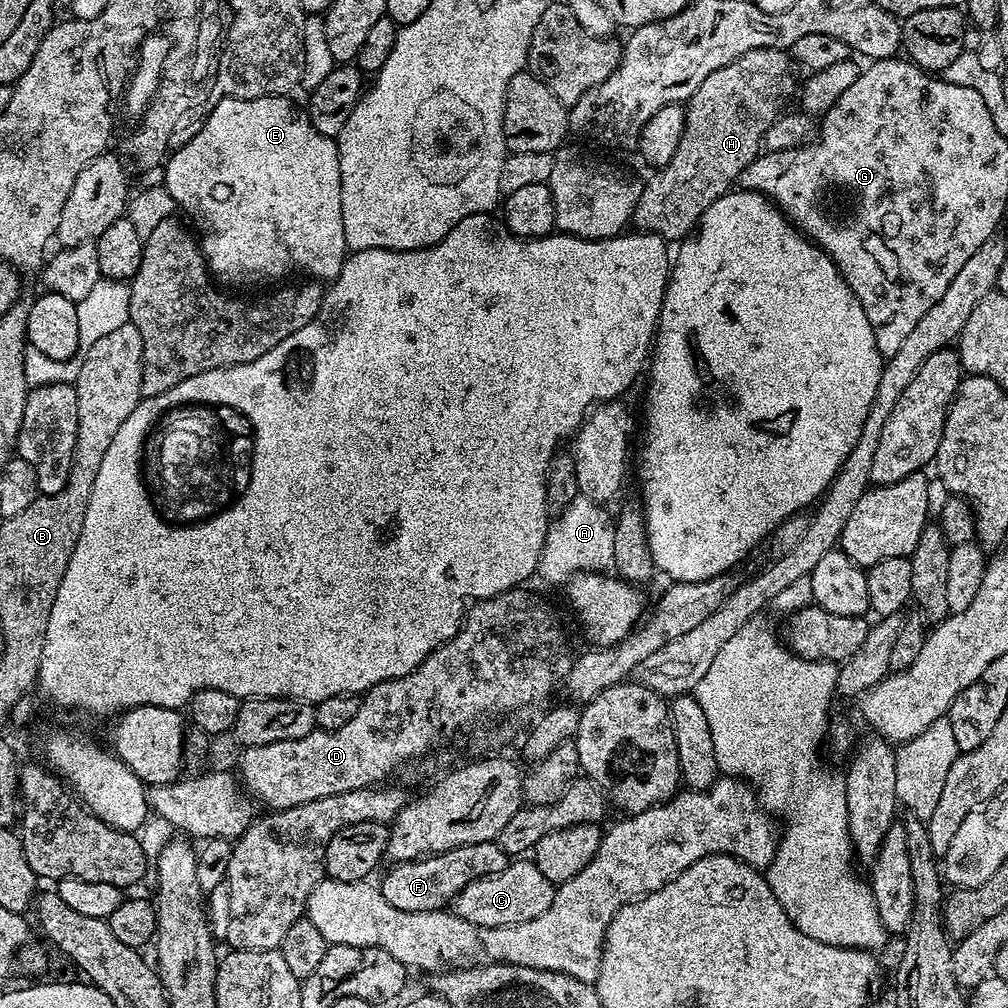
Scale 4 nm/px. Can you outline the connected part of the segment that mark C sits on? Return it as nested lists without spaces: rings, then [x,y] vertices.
[[[516,858],[508,863],[502,874],[470,882],[470,886],[463,888],[456,896],[454,911],[458,918],[466,918],[466,922],[475,928],[505,928],[538,918],[538,914],[550,906],[555,893],[556,888],[546,874],[538,870],[535,862],[528,858]]]

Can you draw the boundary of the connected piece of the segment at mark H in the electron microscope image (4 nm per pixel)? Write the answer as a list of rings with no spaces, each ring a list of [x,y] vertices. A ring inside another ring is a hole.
[[[783,48],[750,50],[722,66],[722,70],[714,70],[686,101],[684,129],[674,158],[643,181],[631,223],[639,231],[652,232],[666,242],[685,239],[700,223],[702,214],[718,198],[733,191],[742,170],[761,155],[766,130],[797,91],[798,80],[792,77],[792,71],[791,55]]]

